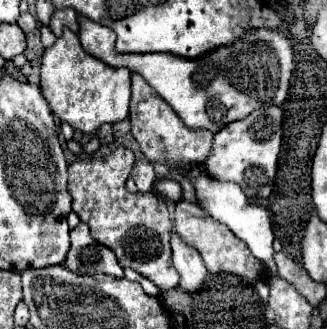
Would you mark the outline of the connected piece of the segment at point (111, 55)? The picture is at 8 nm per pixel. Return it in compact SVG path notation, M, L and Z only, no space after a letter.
M80 16L78 36L82 48L94 58L114 68L128 68L130 72L144 76L144 80L192 130L206 128L216 134L226 124L242 120L254 110L280 106L288 96L294 54L286 32L280 28L252 28L232 44L218 46L198 58L180 58L172 54L120 54L114 50L114 32L84 16Z

